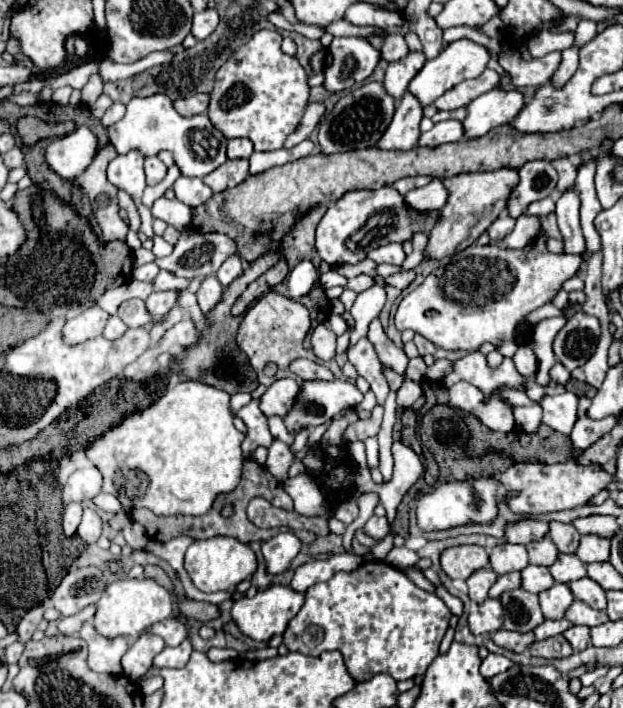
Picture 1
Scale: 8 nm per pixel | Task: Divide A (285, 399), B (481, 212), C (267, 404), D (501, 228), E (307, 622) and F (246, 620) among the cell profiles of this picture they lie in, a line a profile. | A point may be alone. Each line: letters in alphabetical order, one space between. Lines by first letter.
A C
B
D
E
F

